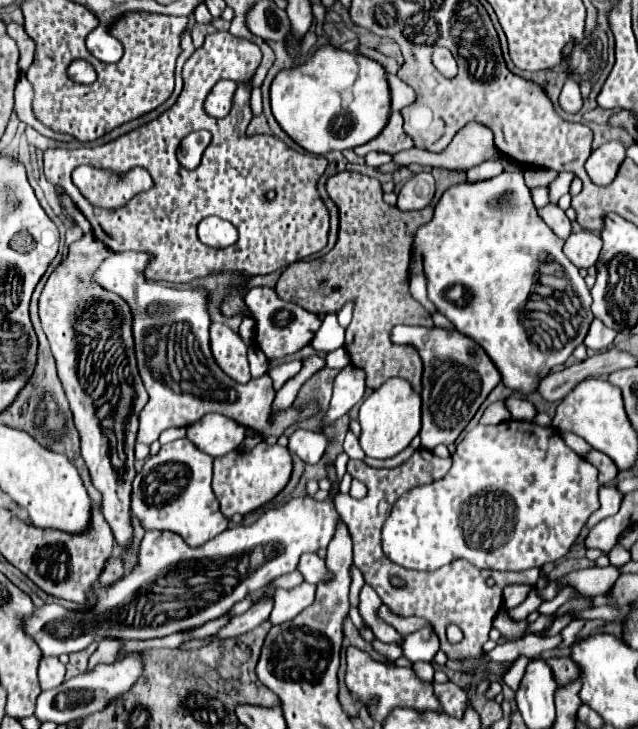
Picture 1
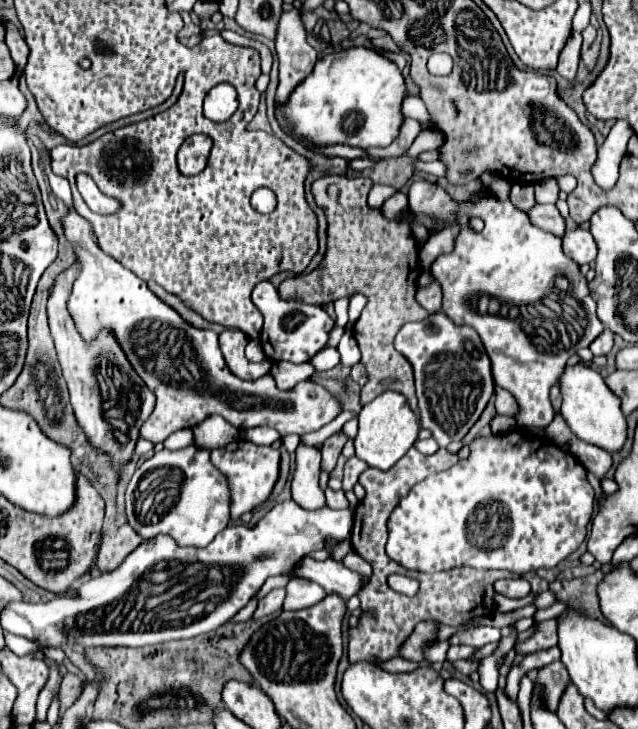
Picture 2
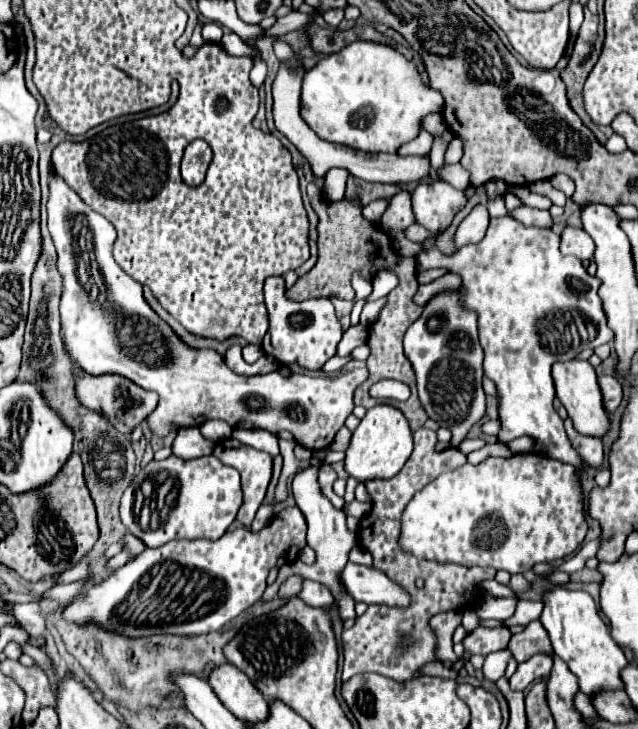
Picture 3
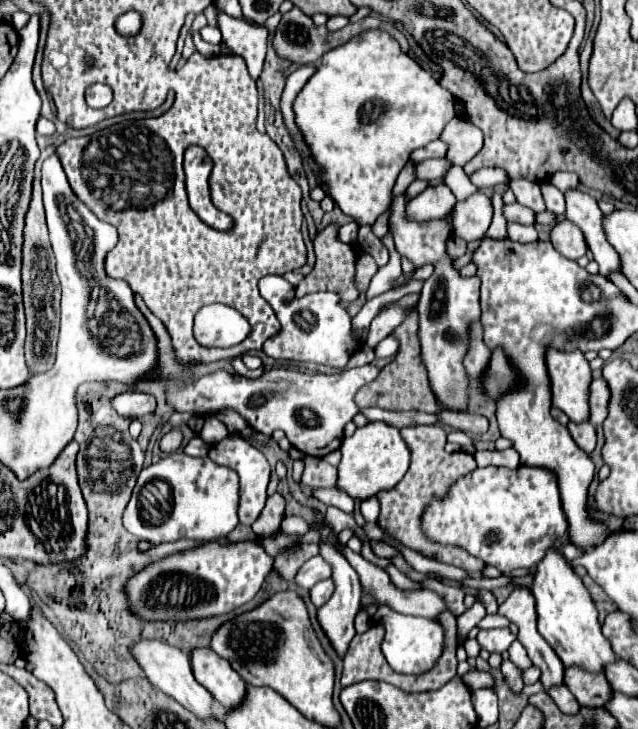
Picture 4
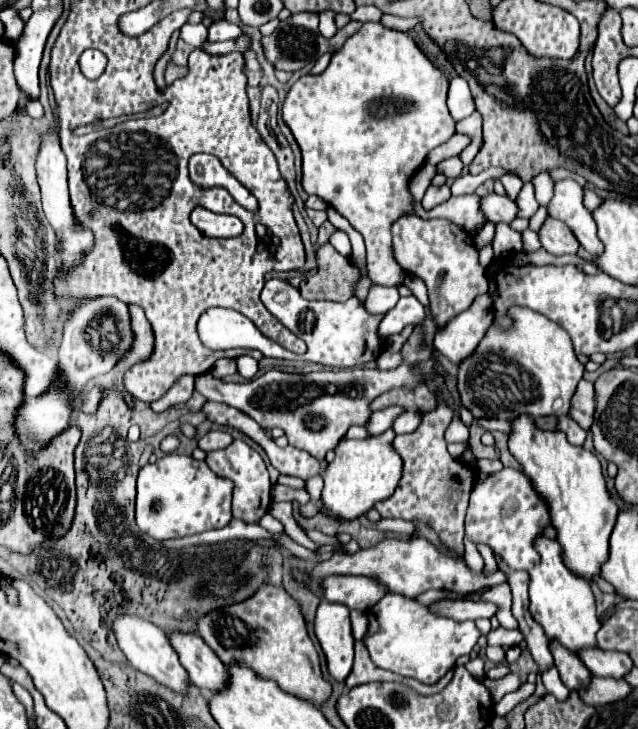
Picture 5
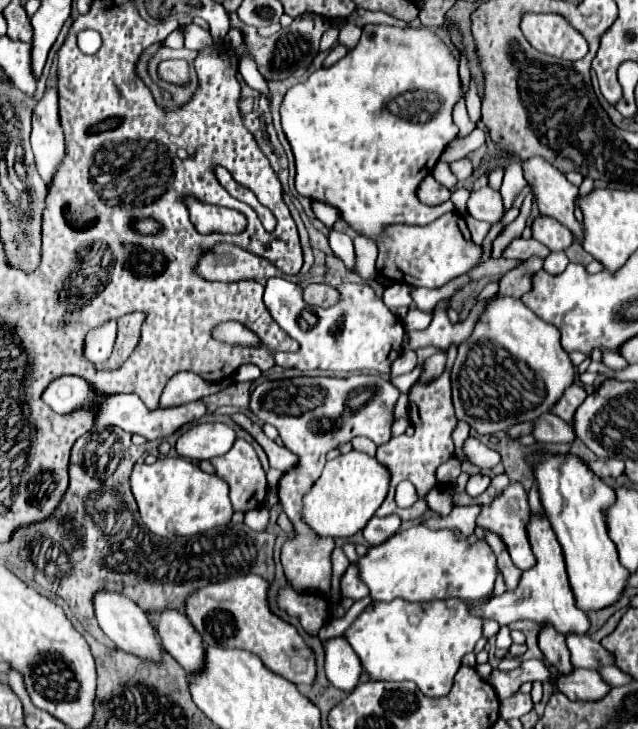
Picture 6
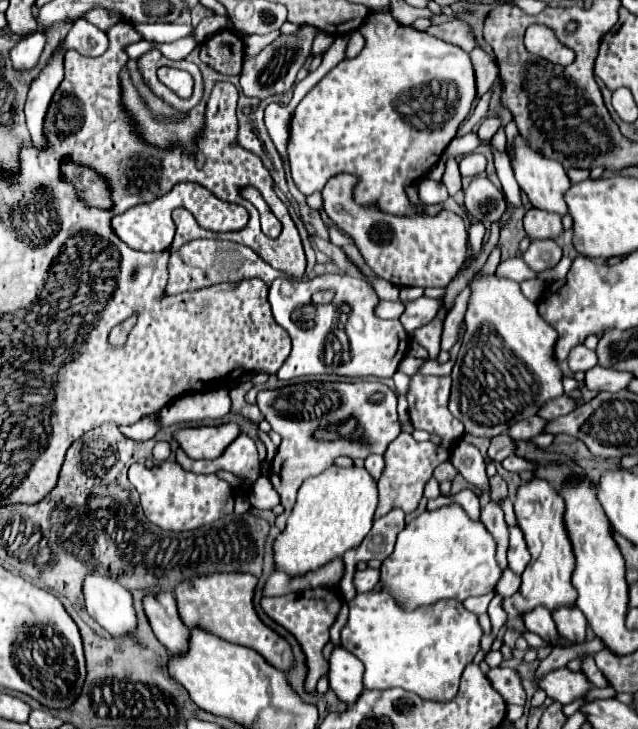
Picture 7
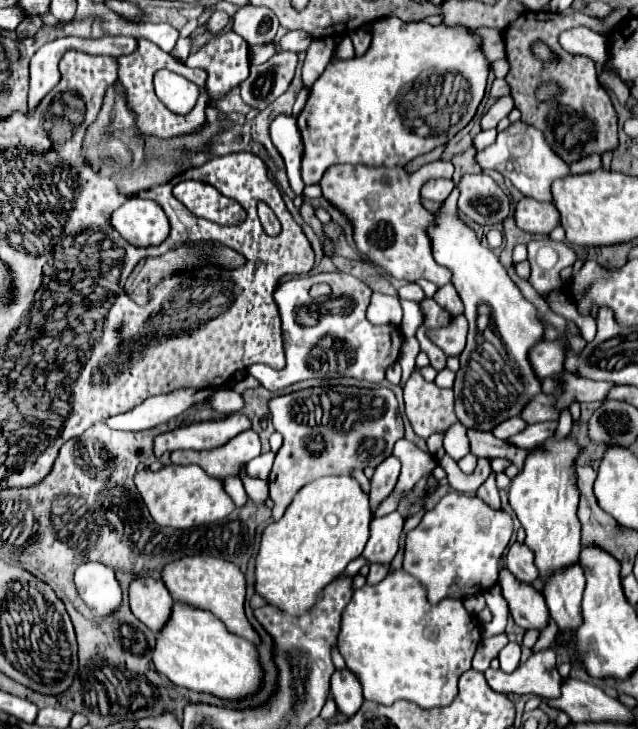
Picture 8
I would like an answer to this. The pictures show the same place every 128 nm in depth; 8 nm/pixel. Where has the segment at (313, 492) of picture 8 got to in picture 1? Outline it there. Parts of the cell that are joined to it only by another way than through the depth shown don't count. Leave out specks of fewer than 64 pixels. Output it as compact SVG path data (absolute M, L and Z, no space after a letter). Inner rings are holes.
M390 378L378 390L374 390L360 406L358 422L362 426L360 432L360 448L370 458L394 458L400 454L414 436L420 432L420 396L410 388L410 384L402 378Z

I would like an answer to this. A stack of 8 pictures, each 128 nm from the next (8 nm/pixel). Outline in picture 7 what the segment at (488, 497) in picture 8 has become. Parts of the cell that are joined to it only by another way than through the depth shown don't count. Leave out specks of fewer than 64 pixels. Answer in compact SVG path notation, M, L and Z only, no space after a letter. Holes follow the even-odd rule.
M488 502L484 508L480 508L480 520L486 524L486 528L492 532L492 536L498 542L496 562L500 568L506 568L506 550L508 550L508 526L504 522L504 512L496 502Z

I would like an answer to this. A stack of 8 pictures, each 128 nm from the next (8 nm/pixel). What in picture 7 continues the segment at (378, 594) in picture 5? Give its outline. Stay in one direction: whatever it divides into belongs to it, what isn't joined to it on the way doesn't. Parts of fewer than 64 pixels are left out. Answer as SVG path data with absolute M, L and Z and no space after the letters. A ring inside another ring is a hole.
M374 568L356 570L356 576L354 576L354 584L356 584L358 592L370 592L370 590L374 590L378 586L378 580L380 580L380 572L374 570Z

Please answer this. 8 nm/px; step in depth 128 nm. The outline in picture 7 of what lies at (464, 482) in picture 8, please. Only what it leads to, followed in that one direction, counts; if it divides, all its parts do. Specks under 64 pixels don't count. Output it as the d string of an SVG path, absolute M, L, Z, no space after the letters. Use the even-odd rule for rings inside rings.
M500 434L488 448L488 462L502 462L506 456L510 456L510 438Z

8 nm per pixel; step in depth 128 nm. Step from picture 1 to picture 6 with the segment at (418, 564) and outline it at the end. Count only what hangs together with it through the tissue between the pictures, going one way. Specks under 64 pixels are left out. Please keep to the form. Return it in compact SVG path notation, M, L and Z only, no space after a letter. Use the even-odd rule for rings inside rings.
M510 482L508 488L506 488L506 492L502 492L500 496L496 496L490 506L482 506L482 512L480 512L478 520L476 520L476 524L482 526L484 530L492 530L492 532L496 532L496 534L502 536L504 544L508 546L508 552L512 556L514 566L520 568L520 570L528 570L528 568L532 568L536 564L532 548L530 548L530 542L528 542L528 536L526 536L528 518L530 518L528 496L526 496L522 484Z

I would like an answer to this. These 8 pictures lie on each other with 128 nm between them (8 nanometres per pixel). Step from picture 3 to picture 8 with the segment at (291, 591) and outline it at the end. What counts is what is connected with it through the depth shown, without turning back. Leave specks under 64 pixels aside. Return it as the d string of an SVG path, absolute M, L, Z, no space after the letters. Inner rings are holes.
M450 492L408 532L402 568L428 588L430 604L448 596L464 600L490 590L498 582L498 562L512 530L514 524L508 512L490 508L478 496Z

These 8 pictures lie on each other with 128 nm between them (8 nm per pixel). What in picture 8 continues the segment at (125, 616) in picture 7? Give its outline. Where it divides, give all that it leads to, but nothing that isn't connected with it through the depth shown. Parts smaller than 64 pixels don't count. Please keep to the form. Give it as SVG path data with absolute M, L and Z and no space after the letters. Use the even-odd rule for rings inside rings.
M102 562L80 564L74 574L74 584L80 598L88 606L94 606L100 618L108 616L114 608L118 608L122 600L120 584L114 578L114 570L104 566Z

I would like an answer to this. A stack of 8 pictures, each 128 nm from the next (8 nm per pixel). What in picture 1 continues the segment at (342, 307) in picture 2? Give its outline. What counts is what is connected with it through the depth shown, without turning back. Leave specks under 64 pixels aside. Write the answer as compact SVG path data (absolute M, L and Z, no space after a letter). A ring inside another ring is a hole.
M328 314L322 322L322 330L318 330L318 336L314 336L312 346L318 352L332 352L336 348L340 348L344 344L344 328L338 324L338 316L336 314Z

